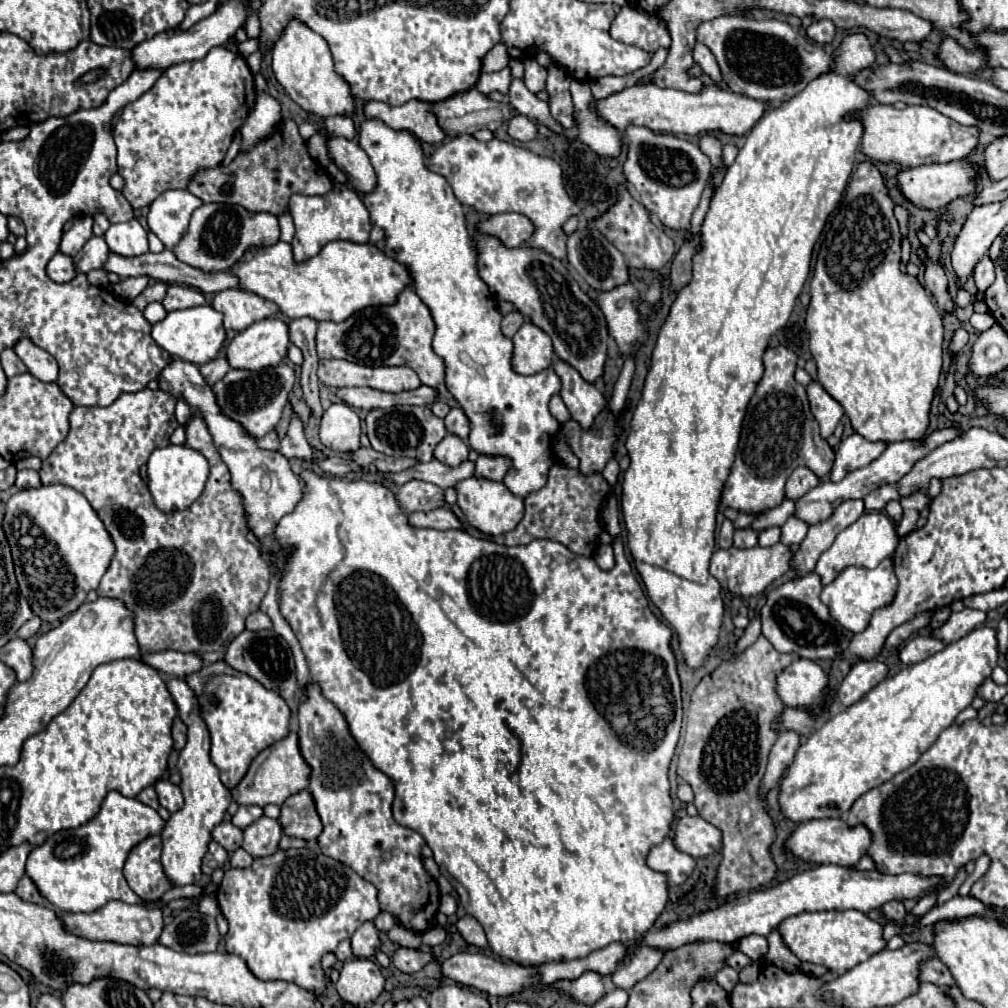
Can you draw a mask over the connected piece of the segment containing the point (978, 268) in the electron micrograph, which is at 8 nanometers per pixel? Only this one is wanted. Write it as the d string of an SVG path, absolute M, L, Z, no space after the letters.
M983 257L977 265L975 265L975 283L979 291L985 291L995 279L995 269L989 257Z

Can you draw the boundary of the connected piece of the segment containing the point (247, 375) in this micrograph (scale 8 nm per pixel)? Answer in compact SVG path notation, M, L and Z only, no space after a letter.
M275 365L265 367L259 371L249 369L231 369L223 379L219 379L213 385L213 391L217 395L217 403L225 415L239 421L249 435L261 439L269 431L275 429L275 425L281 419L281 413L287 405L289 393L295 383L295 371L289 365Z

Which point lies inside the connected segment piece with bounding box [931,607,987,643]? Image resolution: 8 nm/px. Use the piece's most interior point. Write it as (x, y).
(958, 624)

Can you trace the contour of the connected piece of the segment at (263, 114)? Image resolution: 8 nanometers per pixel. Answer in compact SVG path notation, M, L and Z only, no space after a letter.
M265 91L257 93L255 107L241 127L241 135L243 135L241 151L247 151L247 147L253 147L259 139L263 139L263 135L271 135L271 131L277 129L277 123L281 121L279 111L281 109L277 99L273 99Z

